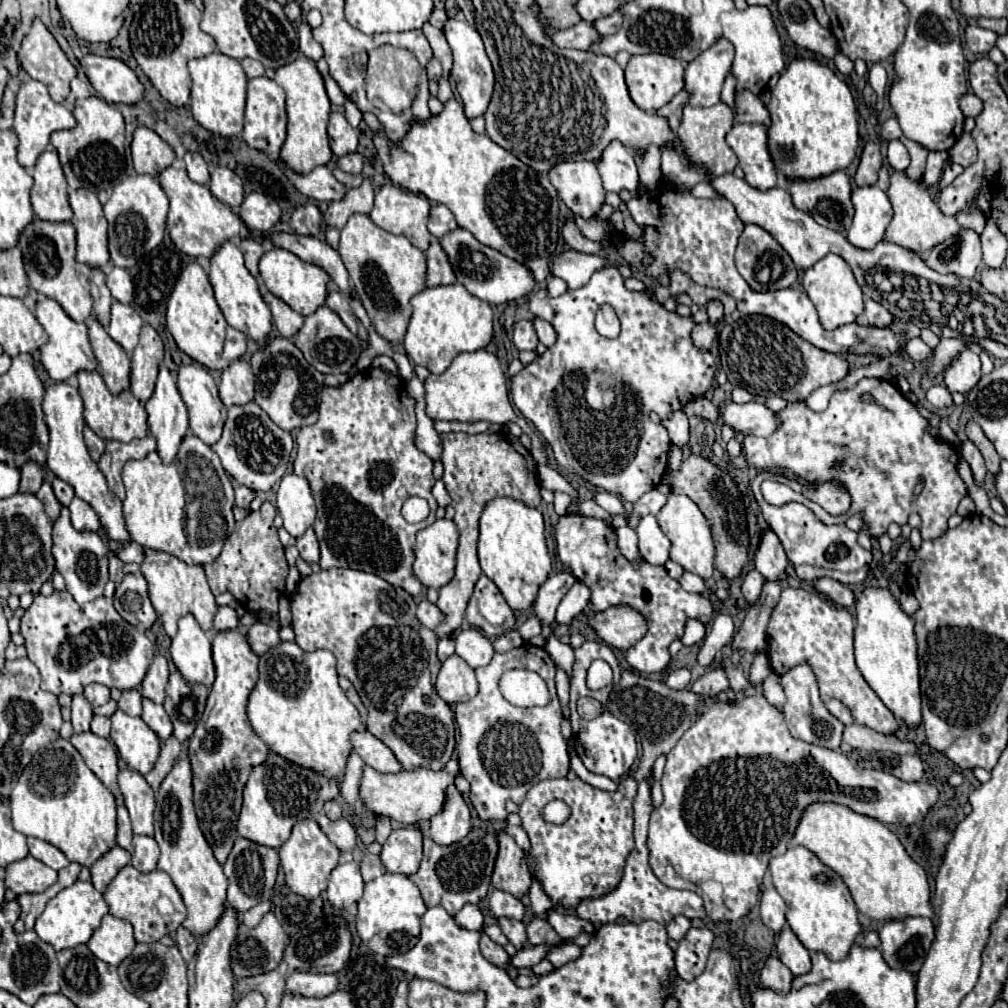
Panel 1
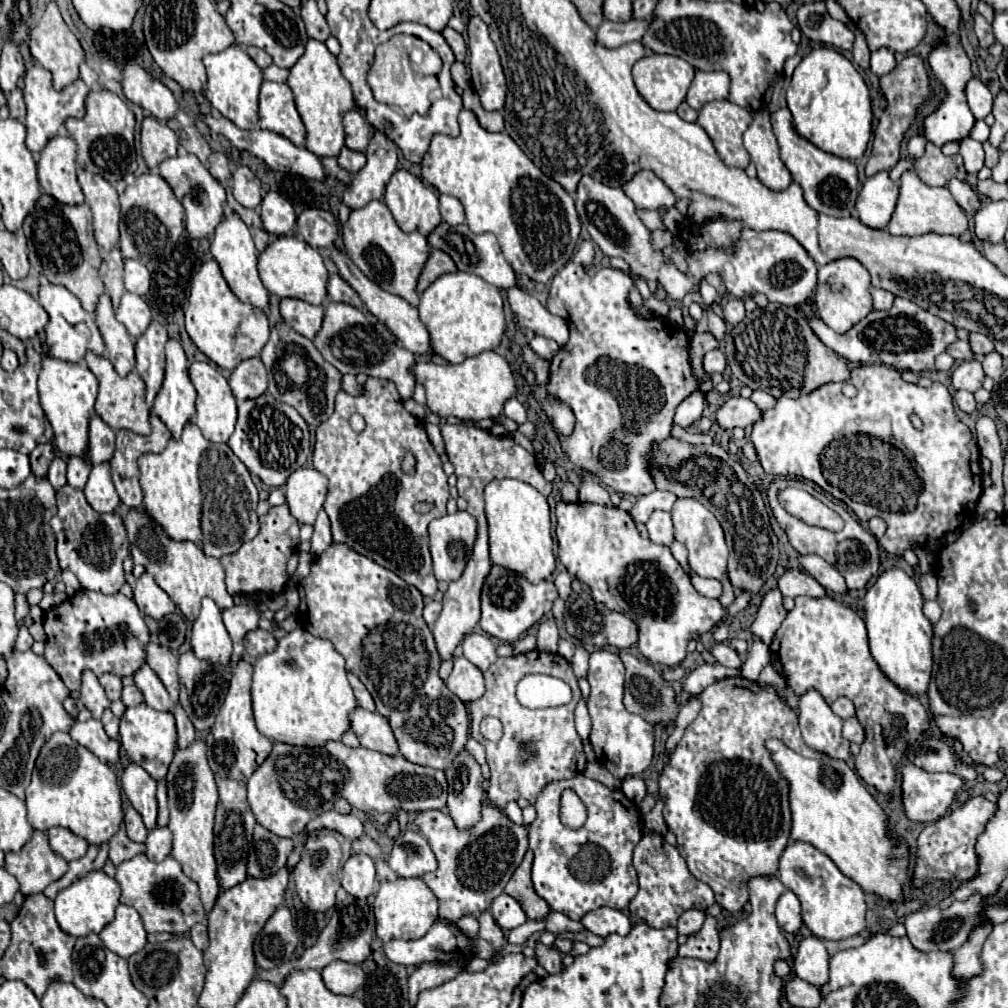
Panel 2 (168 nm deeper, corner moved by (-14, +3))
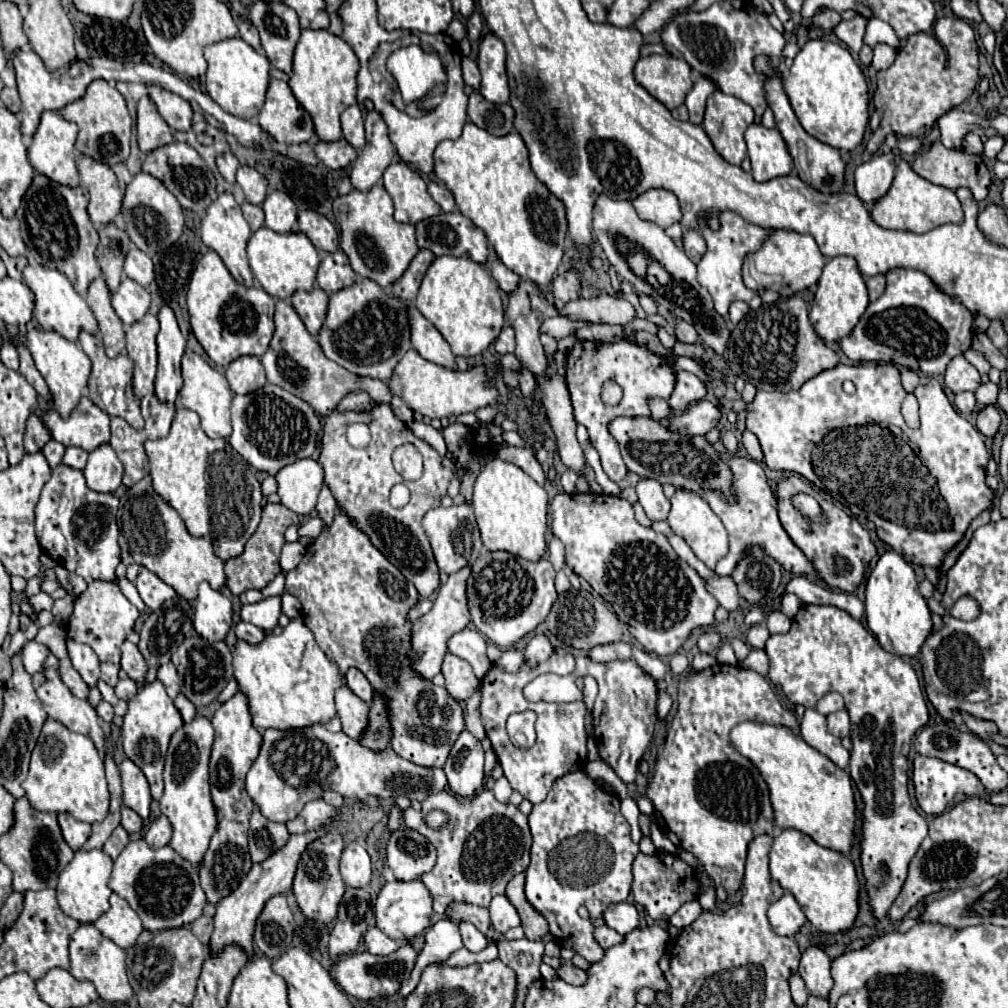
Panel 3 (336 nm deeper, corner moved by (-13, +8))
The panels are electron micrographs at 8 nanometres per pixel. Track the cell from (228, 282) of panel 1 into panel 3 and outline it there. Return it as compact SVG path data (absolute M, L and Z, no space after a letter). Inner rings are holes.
M229 191L219 193L219 197L207 207L207 211L201 219L201 239L209 249L219 253L219 257L223 259L229 273L235 277L235 281L239 281L243 285L253 285L253 275L251 275L251 267L249 267L247 251L245 251L249 235L251 235L251 229L243 217L241 207L235 201L235 197Z

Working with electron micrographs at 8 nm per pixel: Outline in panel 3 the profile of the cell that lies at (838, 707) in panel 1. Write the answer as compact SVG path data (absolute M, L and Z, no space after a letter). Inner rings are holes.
M827 693L819 699L819 703L815 705L815 709L821 713L821 715L829 715L833 711L839 711L843 709L843 697L839 697L839 693Z

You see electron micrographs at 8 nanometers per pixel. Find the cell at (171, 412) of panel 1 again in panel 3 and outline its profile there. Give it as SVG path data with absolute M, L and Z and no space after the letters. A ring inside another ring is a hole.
M163 305L159 309L161 329L157 333L157 377L155 377L155 393L161 401L175 401L179 395L179 385L183 383L179 373L179 363L185 351L185 337L179 331L177 319L171 307Z

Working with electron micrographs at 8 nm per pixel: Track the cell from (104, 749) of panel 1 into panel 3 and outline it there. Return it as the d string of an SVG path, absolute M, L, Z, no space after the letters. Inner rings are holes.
M51 651L43 663L41 673L45 677L45 683L37 689L37 697L39 697L45 713L51 715L53 719L61 721L71 731L91 737L95 747L103 755L105 739L103 739L103 731L97 723L97 713L85 699L75 697L69 691L69 687L63 683L61 675L59 675L59 661Z

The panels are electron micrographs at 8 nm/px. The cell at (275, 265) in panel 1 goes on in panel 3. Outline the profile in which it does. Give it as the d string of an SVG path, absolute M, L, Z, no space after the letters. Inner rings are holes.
M261 227L251 233L247 241L249 265L259 281L259 285L277 299L289 299L299 289L313 289L315 269L319 267L317 249L311 245L309 237L303 233L275 233L267 227Z

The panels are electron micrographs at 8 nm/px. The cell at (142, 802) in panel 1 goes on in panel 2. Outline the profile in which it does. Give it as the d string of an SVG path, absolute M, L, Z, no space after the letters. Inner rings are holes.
M130 764L122 774L122 790L130 804L140 812L148 830L158 824L158 804L156 804L156 780L138 764Z

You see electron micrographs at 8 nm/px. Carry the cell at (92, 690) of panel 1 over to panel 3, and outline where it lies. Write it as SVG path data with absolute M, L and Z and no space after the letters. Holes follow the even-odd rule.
M101 663L101 679L107 685L113 687L117 683L117 673L119 673L119 665L115 665L115 663Z

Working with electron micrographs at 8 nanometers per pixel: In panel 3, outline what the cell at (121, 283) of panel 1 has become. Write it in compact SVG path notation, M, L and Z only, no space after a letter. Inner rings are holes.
M131 247L131 251L125 257L125 267L123 267L125 275L131 277L133 281L137 281L139 285L147 287L153 281L153 261L147 253L143 253L137 247Z

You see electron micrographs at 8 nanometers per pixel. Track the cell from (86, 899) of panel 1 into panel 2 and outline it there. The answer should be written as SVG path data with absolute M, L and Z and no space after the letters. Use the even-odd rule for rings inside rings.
M96 870L76 880L72 886L60 890L60 894L54 900L58 926L74 938L84 938L88 934L100 934L102 928L112 922L118 900L120 900L120 886L116 884L116 880L108 878L102 870Z

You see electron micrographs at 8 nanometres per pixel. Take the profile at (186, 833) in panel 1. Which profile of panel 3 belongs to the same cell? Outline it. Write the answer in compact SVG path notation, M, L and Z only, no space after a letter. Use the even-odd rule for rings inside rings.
M195 715L191 723L185 723L181 729L175 731L171 737L169 753L165 759L165 791L159 801L161 813L171 821L173 825L173 837L169 845L187 861L191 861L195 867L199 867L199 861L203 859L209 841L215 833L215 807L211 805L211 793L209 793L209 755L213 745L213 727L211 721L205 715Z

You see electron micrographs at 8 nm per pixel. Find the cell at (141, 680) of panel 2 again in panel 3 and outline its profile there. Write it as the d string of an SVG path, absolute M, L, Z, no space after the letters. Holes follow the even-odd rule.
M123 641L121 645L121 669L133 679L133 681L143 681L143 673L147 673L147 663L143 661L143 655L139 653L137 645L131 641Z

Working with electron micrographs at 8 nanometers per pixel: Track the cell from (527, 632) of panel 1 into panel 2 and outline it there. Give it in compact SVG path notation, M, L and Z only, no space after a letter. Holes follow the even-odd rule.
M526 634L522 636L516 644L514 644L514 654L524 654L528 650L534 650L536 648L536 634Z

